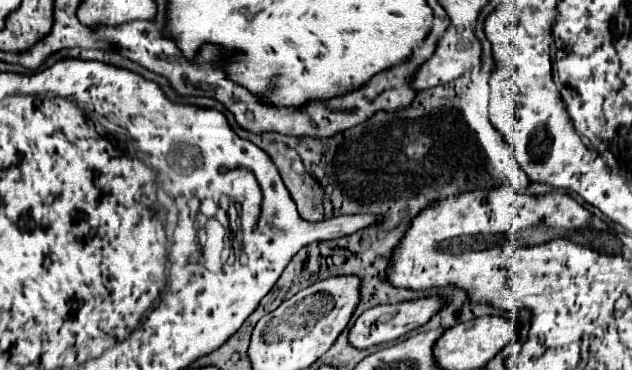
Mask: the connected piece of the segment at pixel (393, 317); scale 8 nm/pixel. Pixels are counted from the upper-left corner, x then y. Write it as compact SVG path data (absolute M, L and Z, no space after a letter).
M437 297L417 299L417 301L403 301L403 303L395 303L395 305L371 307L349 329L349 335L347 335L349 345L357 347L357 349L367 349L367 347L373 347L373 345L391 343L391 341L395 341L395 339L419 329L421 325L425 325L441 307L445 307L445 301L437 299Z

